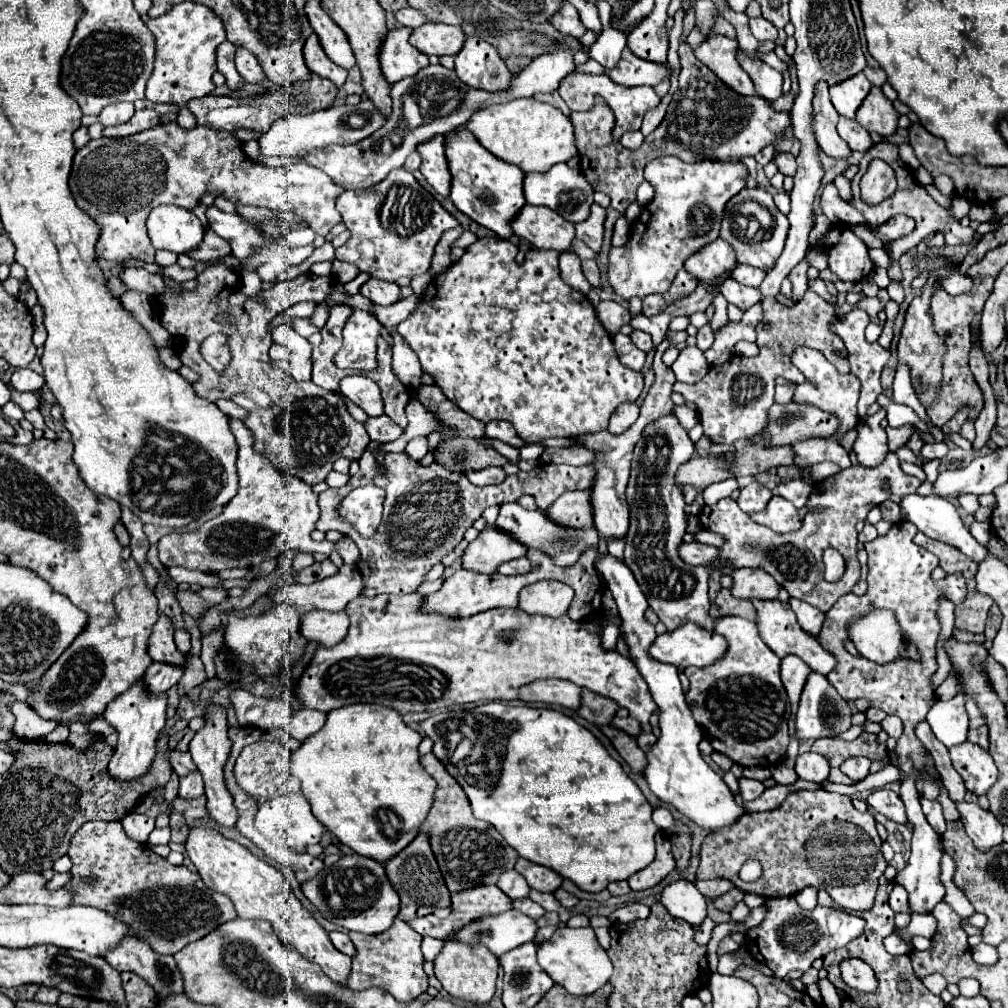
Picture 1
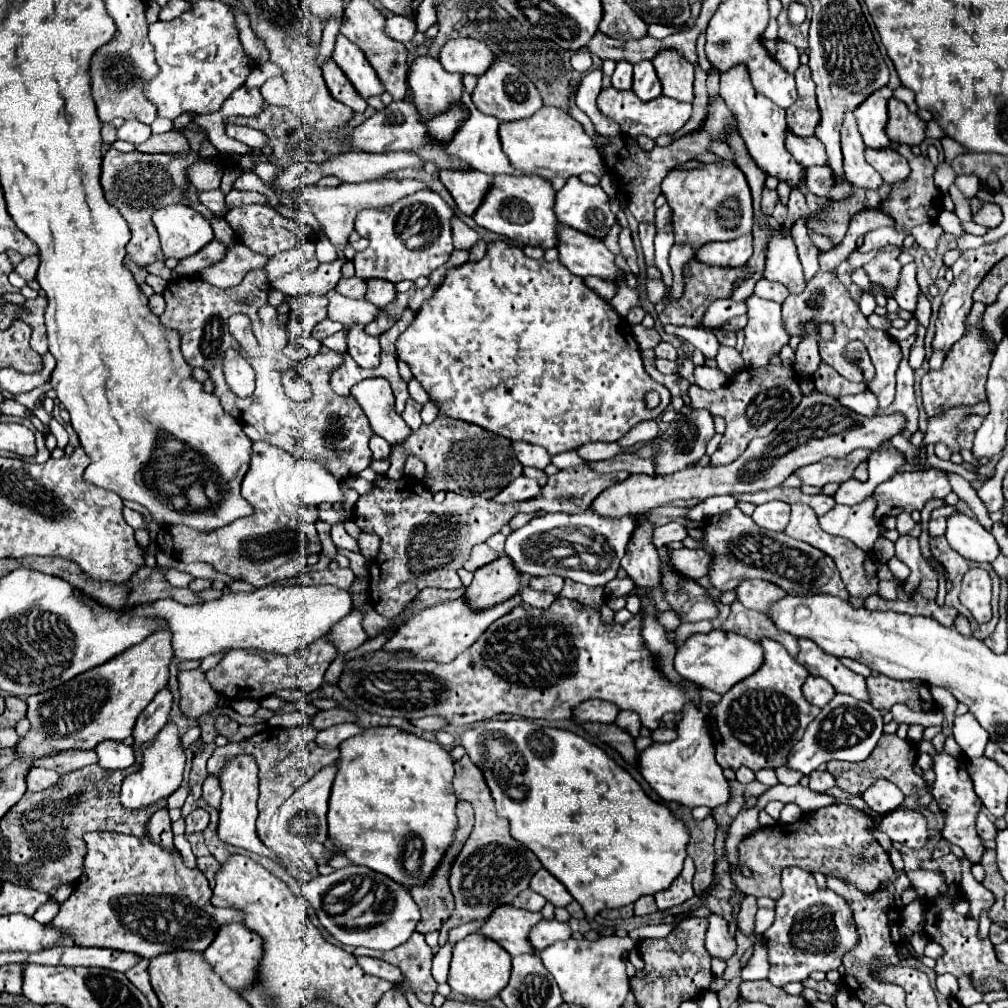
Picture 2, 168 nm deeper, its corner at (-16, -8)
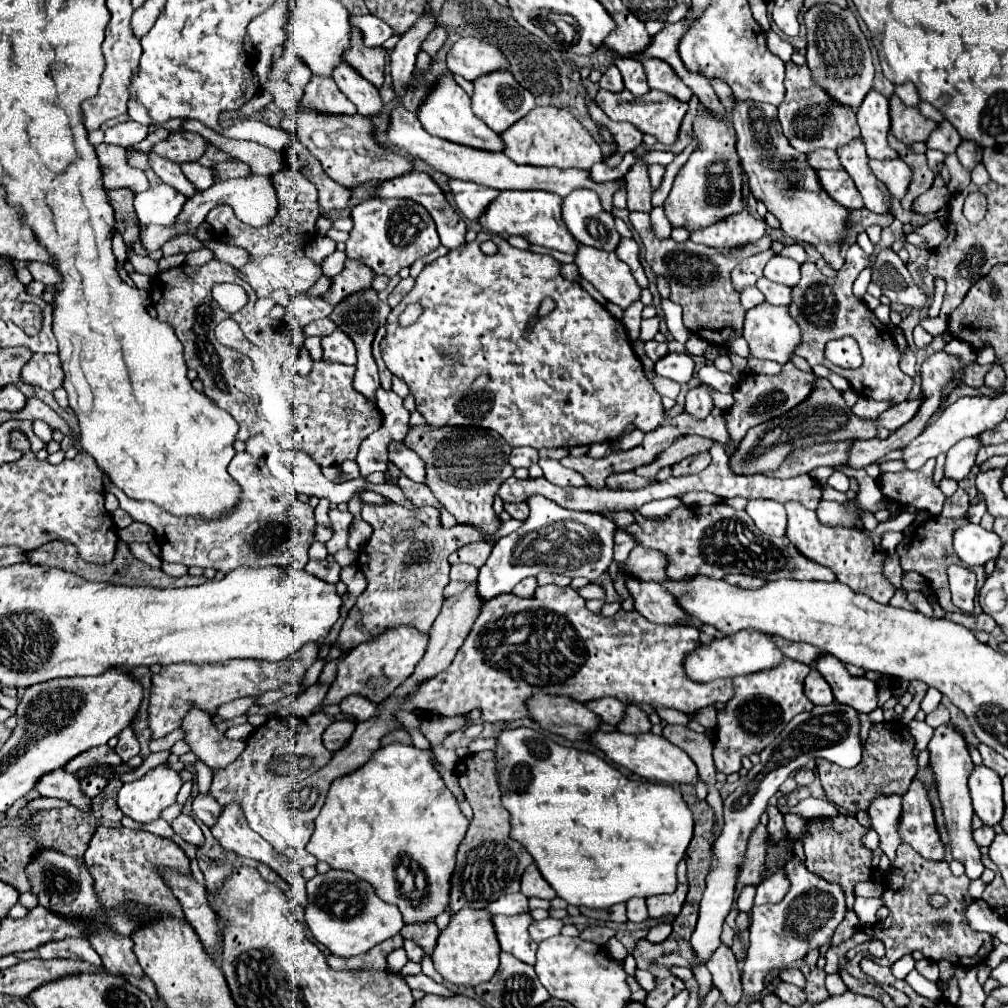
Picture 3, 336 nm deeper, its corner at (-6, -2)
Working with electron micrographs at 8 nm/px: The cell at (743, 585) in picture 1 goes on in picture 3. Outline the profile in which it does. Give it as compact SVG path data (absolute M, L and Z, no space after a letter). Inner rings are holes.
M728 574L728 576L724 576L724 580L734 586L740 586L740 588L760 588L762 584L766 584L762 578L744 576L744 574Z

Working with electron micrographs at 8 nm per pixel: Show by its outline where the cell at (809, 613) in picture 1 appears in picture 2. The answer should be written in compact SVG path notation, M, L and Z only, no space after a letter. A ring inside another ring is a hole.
M840 658L840 662L842 662L842 664L846 666L846 668L850 668L850 670L854 670L856 674L862 674L864 678L872 674L872 670L870 670L868 666L864 666L864 664L860 664L860 662L856 662L856 660L852 660L852 658Z

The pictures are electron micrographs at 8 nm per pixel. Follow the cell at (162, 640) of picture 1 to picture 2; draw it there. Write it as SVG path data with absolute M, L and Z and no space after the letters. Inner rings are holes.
M180 670L178 672L180 684L180 710L186 712L190 718L198 718L210 712L216 706L216 692L204 676L204 670Z

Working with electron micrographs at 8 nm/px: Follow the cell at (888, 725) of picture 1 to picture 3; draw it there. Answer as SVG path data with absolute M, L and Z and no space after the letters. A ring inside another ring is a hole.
M982 826L982 828L974 830L974 840L978 842L980 848L988 848L994 842L994 836L996 836L996 832L990 826Z

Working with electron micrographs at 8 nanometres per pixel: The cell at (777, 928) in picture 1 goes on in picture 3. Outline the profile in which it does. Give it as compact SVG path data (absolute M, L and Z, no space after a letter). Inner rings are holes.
M792 854L792 858L786 862L786 876L792 882L786 898L772 906L754 906L752 910L750 948L742 966L742 988L748 1002L752 1002L764 990L764 976L768 970L804 958L808 950L826 944L846 914L842 886L826 882L810 872L796 854Z

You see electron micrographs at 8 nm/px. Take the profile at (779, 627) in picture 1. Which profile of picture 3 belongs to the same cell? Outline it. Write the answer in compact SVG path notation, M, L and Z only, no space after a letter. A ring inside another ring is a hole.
M822 656L814 668L826 678L832 686L836 702L852 706L856 712L870 714L878 708L878 688L868 678L850 676L846 666L834 656Z

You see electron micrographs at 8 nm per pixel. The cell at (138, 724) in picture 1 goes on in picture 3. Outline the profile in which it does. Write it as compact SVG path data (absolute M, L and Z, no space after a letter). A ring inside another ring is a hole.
M156 766L146 776L124 784L118 792L120 810L136 822L154 822L176 802L182 778L168 766Z

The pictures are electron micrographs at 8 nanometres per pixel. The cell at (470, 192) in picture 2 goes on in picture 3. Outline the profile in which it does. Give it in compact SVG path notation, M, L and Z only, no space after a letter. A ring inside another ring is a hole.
M450 180L450 188L454 192L458 210L472 222L478 222L480 216L486 212L488 204L492 204L492 200L500 194L498 190L482 188L480 184L470 184L460 180Z

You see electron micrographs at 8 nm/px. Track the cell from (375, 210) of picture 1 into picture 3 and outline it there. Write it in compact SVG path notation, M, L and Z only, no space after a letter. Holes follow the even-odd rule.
M374 198L360 202L352 208L352 220L354 228L350 230L350 238L346 240L346 254L354 260L362 260L376 274L384 274L388 278L396 276L400 268L412 266L414 260L440 246L432 216L420 204L414 204L410 200Z

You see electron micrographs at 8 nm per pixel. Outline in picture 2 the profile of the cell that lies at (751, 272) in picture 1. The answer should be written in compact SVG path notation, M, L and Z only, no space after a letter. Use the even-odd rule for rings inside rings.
M760 278L754 286L754 294L760 296L760 298L766 298L766 300L774 300L778 304L782 304L788 296L788 290L780 284L780 282L772 282L772 280L766 280L766 278Z

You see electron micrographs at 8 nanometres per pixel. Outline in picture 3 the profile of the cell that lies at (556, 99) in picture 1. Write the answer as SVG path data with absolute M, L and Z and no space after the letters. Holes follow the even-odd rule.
M616 56L614 66L620 70L626 88L628 88L634 96L642 96L642 94L646 94L646 92L650 90L648 84L646 84L644 68L642 68L642 64L640 64L638 60L630 60L630 58Z

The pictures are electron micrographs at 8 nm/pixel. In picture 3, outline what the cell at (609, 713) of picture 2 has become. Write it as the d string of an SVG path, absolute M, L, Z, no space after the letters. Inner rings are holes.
M616 698L594 700L594 702L586 704L586 708L590 708L596 716L600 716L610 726L618 726L622 722L622 718L624 718L624 712L626 712L626 704L622 704Z

